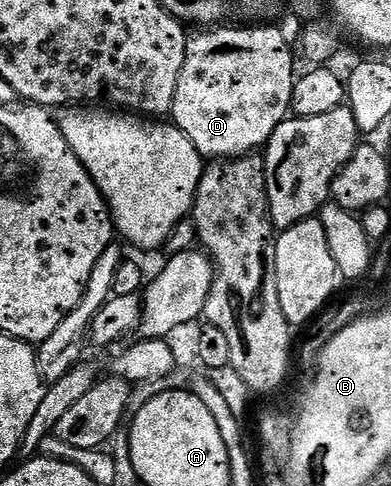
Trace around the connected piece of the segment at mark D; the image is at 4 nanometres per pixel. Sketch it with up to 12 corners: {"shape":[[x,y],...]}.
{"shape":[[287,38],[187,39],[170,121],[207,160],[262,151],[291,114]]}

